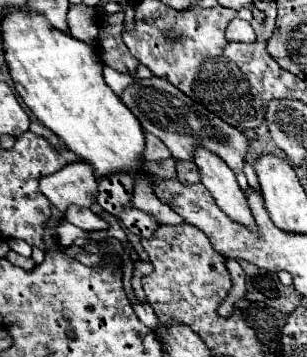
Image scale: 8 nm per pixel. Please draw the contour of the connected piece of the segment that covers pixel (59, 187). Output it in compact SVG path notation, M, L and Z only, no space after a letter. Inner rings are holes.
M79 161L43 177L39 189L59 211L65 211L69 205L91 207L95 203L97 179L93 175L93 167Z

